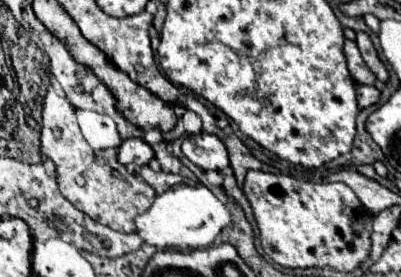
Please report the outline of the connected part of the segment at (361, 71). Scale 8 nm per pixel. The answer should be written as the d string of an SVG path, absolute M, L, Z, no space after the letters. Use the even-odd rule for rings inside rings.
M346 40L344 52L346 52L348 70L350 70L352 78L354 78L358 84L374 84L374 82L376 82L376 76L374 76L374 74L368 70L368 66L364 64L364 60L362 60L362 56L360 56L360 50L358 50L356 42Z

